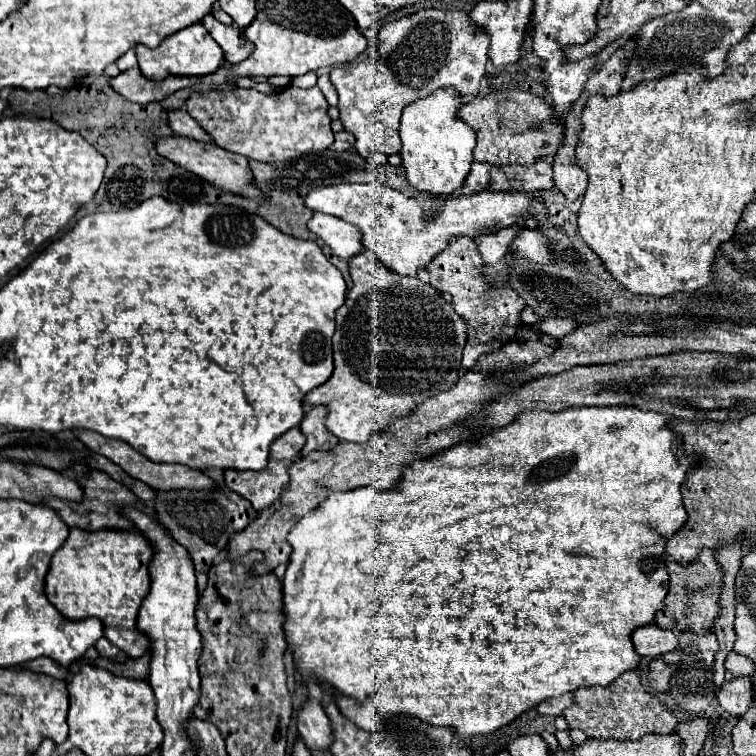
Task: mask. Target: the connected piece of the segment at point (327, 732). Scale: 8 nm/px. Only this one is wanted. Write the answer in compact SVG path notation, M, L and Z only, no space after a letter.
M308 700L298 712L298 734L310 750L328 750L332 746L332 722L318 700Z

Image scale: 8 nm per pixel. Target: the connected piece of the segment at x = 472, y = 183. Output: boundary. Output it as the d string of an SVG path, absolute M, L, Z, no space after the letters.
M474 160L472 162L472 168L470 168L470 174L466 178L466 186L476 192L476 190L484 190L484 186L488 184L490 180L490 164L484 164L484 162L478 162Z

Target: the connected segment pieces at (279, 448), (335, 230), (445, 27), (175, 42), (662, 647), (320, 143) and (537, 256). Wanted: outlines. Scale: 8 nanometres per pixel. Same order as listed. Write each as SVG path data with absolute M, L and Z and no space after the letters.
M290 428L288 432L284 432L280 438L276 438L272 442L272 448L270 448L270 458L268 458L268 466L264 470L258 470L258 472L248 472L248 470L226 470L224 472L224 482L226 486L244 496L246 500L250 500L250 504L262 512L264 508L268 508L272 502L276 502L284 488L290 484L290 476L288 476L288 468L292 466L292 462L298 458L300 450L304 446L304 436L300 432L300 428Z
M314 212L314 216L308 220L308 230L320 236L332 248L332 254L342 260L352 258L362 248L360 232L352 224L330 214Z
M422 8L400 20L384 22L378 32L378 50L372 58L360 64L336 66L330 72L332 86L336 88L340 100L338 102L340 120L344 124L344 130L356 136L354 146L358 154L368 158L372 152L384 152L384 154L400 152L398 130L400 130L400 114L404 106L420 98L426 98L438 88L448 88L448 86L454 86L466 98L478 94L480 80L486 74L486 62L488 62L488 34L480 32L480 28L476 28L470 16L462 10Z
M198 22L184 30L178 30L176 34L162 40L158 48L148 48L144 44L136 44L136 58L140 64L140 70L144 76L162 80L168 74L174 76L206 76L218 70L220 62L224 60L224 50L216 44L216 40L208 34L208 30Z
M656 624L636 628L636 632L632 634L632 642L640 656L650 656L650 658L658 658L660 654L674 650L678 644L674 630L664 630Z
M286 86L272 96L254 88L214 88L204 94L192 94L186 106L188 114L220 148L260 162L284 162L308 152L322 152L334 140L328 102L318 86L308 90Z
M522 230L514 242L512 242L512 248L526 256L526 258L532 258L532 260L538 260L538 262L548 262L550 256L548 256L548 240L538 232L538 230Z

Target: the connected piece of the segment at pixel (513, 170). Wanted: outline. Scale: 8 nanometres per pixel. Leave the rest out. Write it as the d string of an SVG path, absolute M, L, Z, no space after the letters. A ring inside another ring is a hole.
M538 160L532 166L504 166L506 178L512 182L510 188L518 192L542 192L552 188L552 160Z

